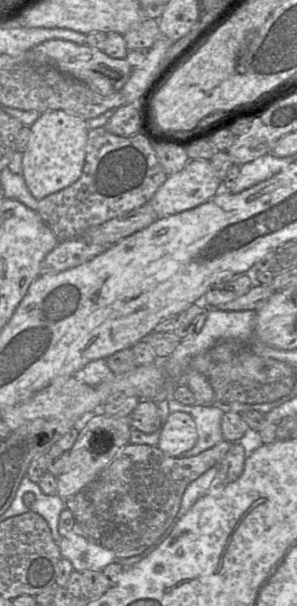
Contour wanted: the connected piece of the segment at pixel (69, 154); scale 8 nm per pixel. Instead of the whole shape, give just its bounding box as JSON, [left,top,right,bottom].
[21,110,89,201]

